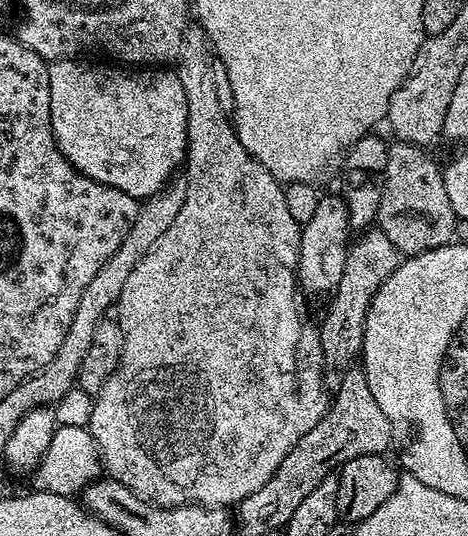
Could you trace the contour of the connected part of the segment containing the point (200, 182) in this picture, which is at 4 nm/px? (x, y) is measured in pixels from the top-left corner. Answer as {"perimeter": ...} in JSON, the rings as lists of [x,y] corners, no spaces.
{"perimeter":[[[190,24],[186,28],[186,32],[182,36],[182,48],[176,57],[174,69],[178,80],[182,80],[182,89],[186,91],[186,128],[188,129],[186,200],[182,200],[182,209],[178,211],[178,217],[175,218],[174,224],[170,224],[170,228],[164,233],[162,240],[158,240],[154,244],[154,248],[150,248],[150,252],[146,252],[146,256],[142,256],[142,260],[138,260],[137,266],[134,267],[134,272],[130,272],[130,276],[126,279],[126,285],[122,287],[122,296],[118,303],[120,327],[124,333],[122,360],[118,364],[114,376],[110,376],[110,380],[106,380],[106,384],[102,384],[102,392],[94,395],[90,420],[86,428],[92,433],[94,444],[100,453],[103,473],[107,477],[115,478],[117,482],[126,484],[126,488],[133,490],[145,502],[150,502],[154,506],[223,506],[232,508],[237,503],[240,503],[244,497],[258,492],[258,488],[262,488],[262,484],[266,484],[266,480],[270,480],[270,476],[274,476],[278,464],[282,464],[282,460],[286,460],[286,452],[290,452],[290,448],[294,448],[294,444],[298,444],[298,440],[302,440],[302,436],[306,436],[306,432],[310,432],[310,428],[314,428],[314,424],[318,424],[318,420],[322,420],[322,416],[328,411],[330,402],[326,394],[324,398],[323,392],[318,387],[300,386],[299,380],[296,379],[296,353],[300,350],[300,306],[296,303],[296,294],[298,296],[297,266],[299,264],[301,223],[299,221],[296,223],[296,218],[292,215],[291,208],[288,207],[288,198],[284,195],[285,187],[266,168],[262,168],[262,164],[258,164],[258,160],[254,160],[250,156],[250,152],[246,152],[242,140],[238,140],[236,127],[229,111],[224,110],[222,103],[218,101],[218,95],[214,88],[214,51],[206,32],[199,24]]]}

